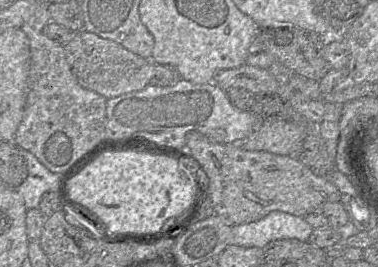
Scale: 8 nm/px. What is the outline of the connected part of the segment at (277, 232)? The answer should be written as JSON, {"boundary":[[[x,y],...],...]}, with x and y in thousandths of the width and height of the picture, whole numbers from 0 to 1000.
{"boundary":[[[720,790],[683,828],[616,843],[611,914],[698,929],[712,906],[749,891],[815,903],[828,858],[799,809]]]}

